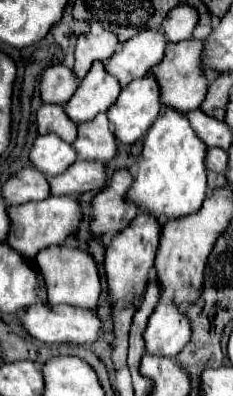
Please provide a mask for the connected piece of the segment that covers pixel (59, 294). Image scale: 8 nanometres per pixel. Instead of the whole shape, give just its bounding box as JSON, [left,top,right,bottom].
[34,247,102,309]

